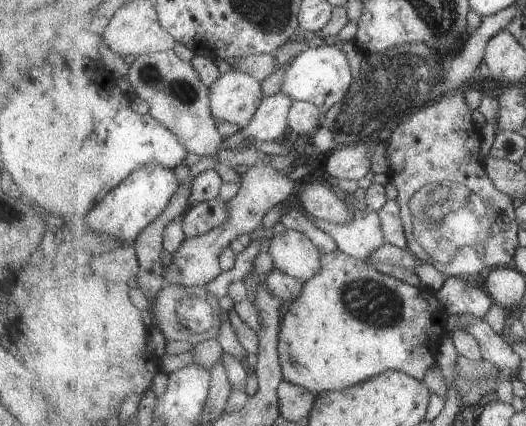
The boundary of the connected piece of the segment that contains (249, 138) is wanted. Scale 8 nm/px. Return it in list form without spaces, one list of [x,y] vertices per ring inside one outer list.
[[[280,91],[273,96],[264,97],[250,126],[240,128],[240,132],[230,138],[226,137],[221,149],[256,149],[256,144],[264,144],[266,141],[279,142],[289,128],[288,114],[294,102],[292,96]]]

